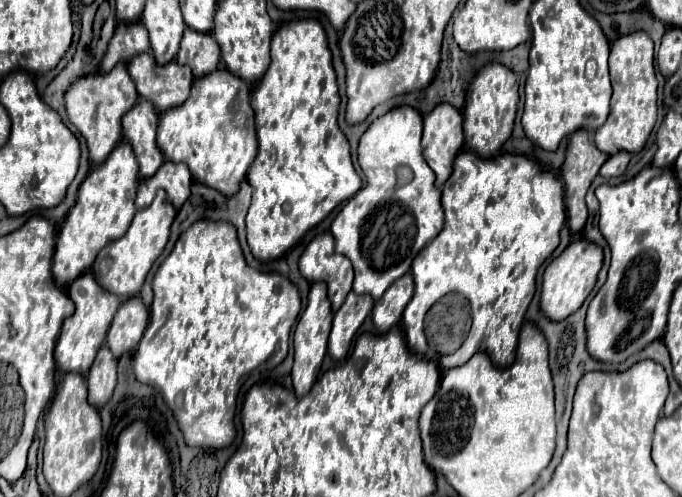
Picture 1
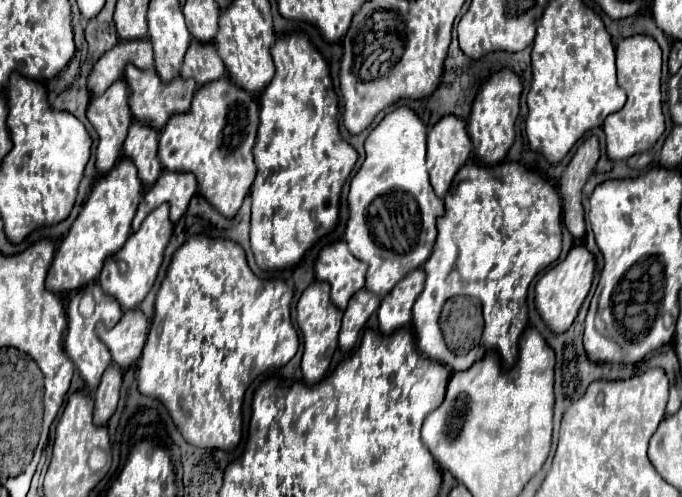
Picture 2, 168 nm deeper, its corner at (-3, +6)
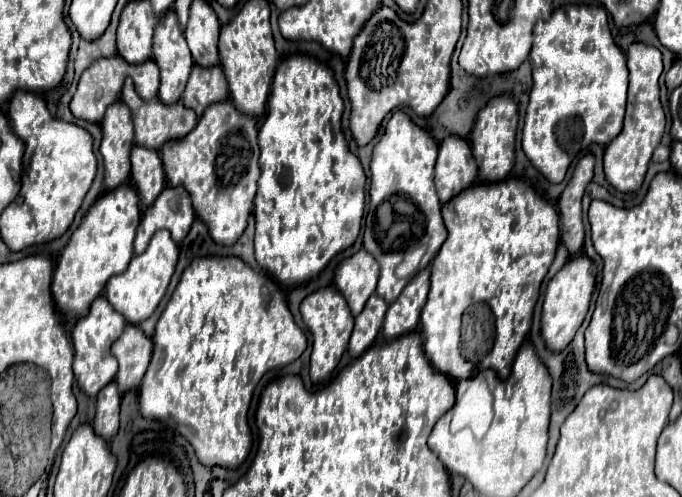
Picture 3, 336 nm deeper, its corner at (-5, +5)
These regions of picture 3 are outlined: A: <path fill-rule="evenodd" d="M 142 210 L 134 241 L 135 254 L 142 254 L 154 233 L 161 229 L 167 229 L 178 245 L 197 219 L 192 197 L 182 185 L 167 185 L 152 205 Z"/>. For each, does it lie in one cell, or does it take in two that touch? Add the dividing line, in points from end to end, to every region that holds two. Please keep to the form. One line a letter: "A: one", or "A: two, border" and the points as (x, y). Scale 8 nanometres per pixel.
A: one

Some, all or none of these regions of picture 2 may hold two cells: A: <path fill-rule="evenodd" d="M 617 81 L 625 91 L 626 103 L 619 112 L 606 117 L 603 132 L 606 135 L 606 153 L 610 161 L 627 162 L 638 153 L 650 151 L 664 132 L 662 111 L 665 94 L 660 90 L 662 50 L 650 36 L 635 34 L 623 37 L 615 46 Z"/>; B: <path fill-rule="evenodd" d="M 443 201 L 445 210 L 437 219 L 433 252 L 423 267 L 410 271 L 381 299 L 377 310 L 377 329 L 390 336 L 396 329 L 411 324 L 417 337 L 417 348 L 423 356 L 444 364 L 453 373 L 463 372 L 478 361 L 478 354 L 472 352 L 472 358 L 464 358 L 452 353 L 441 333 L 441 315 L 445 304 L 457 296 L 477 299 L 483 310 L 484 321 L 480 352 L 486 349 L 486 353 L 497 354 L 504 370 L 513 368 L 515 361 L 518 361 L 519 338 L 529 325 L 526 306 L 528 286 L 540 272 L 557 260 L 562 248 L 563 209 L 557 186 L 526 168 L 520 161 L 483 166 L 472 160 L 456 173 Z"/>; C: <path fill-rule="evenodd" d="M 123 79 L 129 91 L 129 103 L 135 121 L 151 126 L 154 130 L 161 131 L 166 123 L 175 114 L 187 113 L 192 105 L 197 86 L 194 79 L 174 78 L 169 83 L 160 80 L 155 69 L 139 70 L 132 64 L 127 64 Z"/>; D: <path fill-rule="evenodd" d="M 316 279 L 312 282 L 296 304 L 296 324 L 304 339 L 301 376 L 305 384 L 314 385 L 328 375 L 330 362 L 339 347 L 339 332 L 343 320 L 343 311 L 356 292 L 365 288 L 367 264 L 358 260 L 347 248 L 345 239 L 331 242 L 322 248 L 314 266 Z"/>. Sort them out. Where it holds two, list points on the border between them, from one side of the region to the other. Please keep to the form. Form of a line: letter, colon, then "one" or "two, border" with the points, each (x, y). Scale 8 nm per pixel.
A: one
B: two, border (423, 267), (425, 273), (423, 287), (413, 303), (411, 323)
C: one
D: two, border (316, 279), (324, 280), (329, 285), (329, 297), (342, 311)

